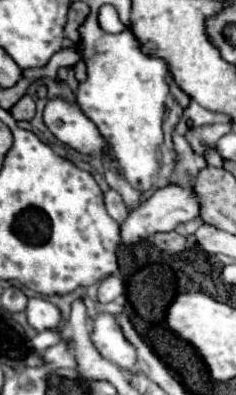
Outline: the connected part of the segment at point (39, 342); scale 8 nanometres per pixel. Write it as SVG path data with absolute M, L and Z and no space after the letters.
M43 331L43 333L37 333L37 337L33 337L33 347L35 347L35 351L37 353L43 353L47 347L51 347L51 345L57 345L61 341L61 337L59 337L59 333L55 333L55 331Z

